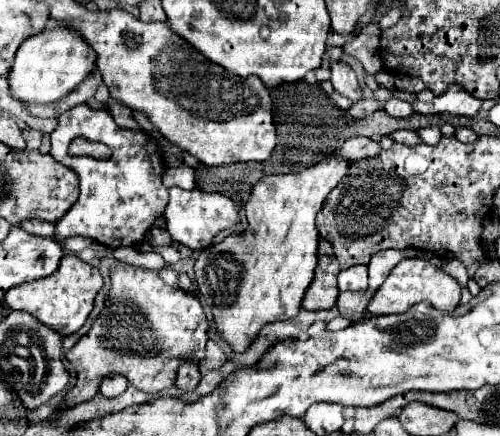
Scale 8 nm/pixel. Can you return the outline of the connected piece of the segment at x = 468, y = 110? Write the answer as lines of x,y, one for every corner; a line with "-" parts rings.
449,87
443,95
435,97
431,103
413,103
415,113
423,115
433,115
433,113
451,113
451,115
465,115
465,117
475,117
481,109
481,101
463,91
463,87

